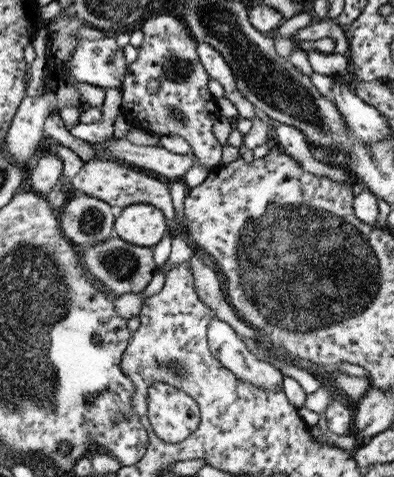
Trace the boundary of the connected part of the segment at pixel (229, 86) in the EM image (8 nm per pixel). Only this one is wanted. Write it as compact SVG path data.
M197 42L196 52L197 58L199 58L199 62L201 62L208 77L221 85L223 89L222 97L236 108L238 117L251 120L253 116L257 115L258 112L251 106L251 103L244 99L243 95L237 90L233 73L231 73L227 62L221 57L219 51L215 51L207 43Z

